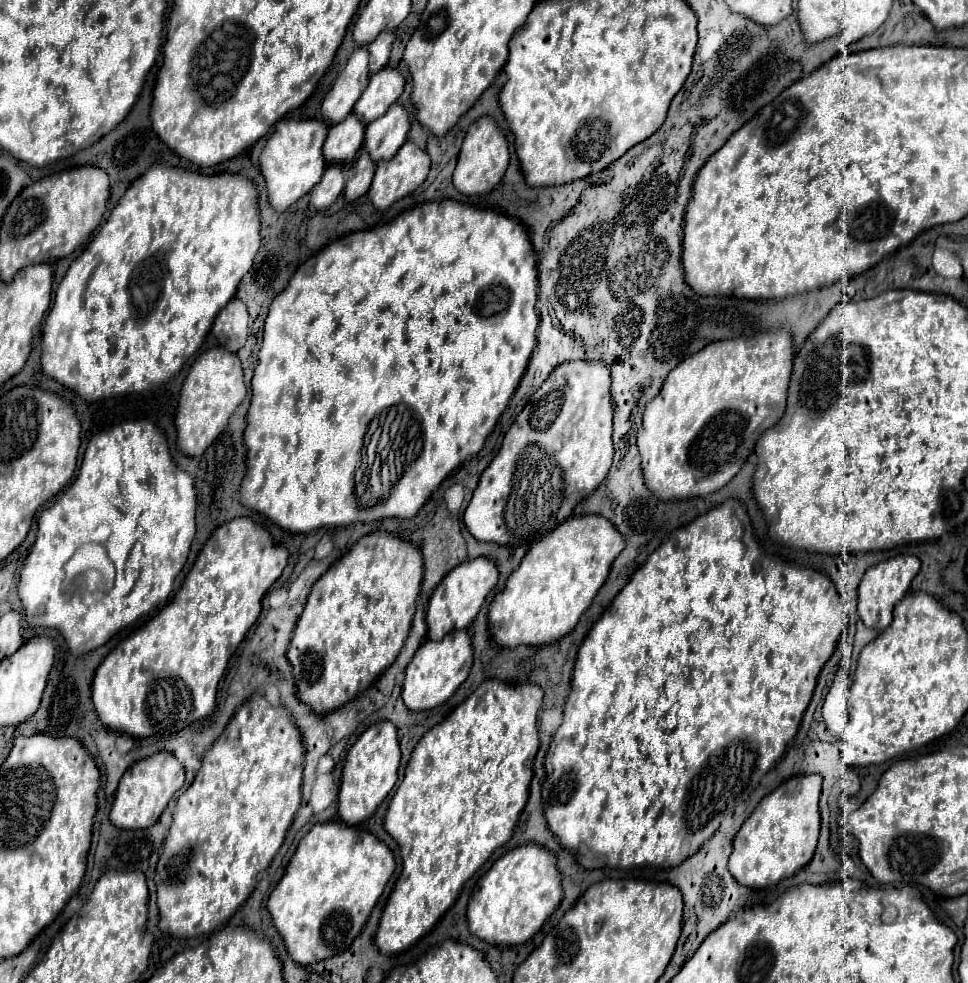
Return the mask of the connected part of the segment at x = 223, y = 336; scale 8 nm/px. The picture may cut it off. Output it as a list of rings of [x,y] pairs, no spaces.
[[[233,298],[215,318],[213,336],[231,352],[237,352],[249,334],[249,314],[241,300]]]

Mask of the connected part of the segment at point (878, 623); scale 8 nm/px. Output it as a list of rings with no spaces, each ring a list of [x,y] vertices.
[[[901,554],[895,558],[883,560],[865,572],[865,576],[859,584],[859,604],[857,604],[859,616],[865,622],[865,626],[869,626],[873,630],[885,630],[891,624],[893,608],[909,592],[911,580],[919,572],[919,566],[921,566],[921,562],[917,556]]]

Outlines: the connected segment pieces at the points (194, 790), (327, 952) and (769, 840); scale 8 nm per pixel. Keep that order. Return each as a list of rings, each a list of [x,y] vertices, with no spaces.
[[[253,694],[231,718],[231,722],[227,724],[227,728],[223,730],[223,734],[217,738],[217,742],[213,744],[213,748],[203,756],[203,766],[199,768],[199,772],[195,774],[193,784],[177,798],[177,806],[175,806],[175,814],[173,814],[173,824],[169,828],[167,834],[167,842],[163,846],[163,852],[159,856],[159,864],[157,864],[157,872],[155,872],[155,884],[157,884],[157,906],[159,906],[159,928],[163,932],[169,932],[173,936],[179,938],[193,938],[193,936],[201,936],[201,934],[209,934],[217,928],[221,928],[233,914],[235,910],[249,898],[249,894],[253,892],[259,874],[271,864],[273,856],[277,854],[279,846],[283,844],[285,832],[293,822],[295,812],[299,810],[301,804],[301,778],[303,778],[303,756],[305,756],[305,748],[303,748],[303,736],[299,732],[299,728],[293,722],[293,716],[287,708],[283,706],[269,706],[267,700],[263,698],[263,694]]]
[[[341,820],[315,824],[301,838],[291,862],[287,864],[285,876],[279,880],[279,884],[275,886],[267,902],[267,910],[273,918],[275,928],[285,940],[289,956],[297,964],[309,964],[309,962],[331,958],[335,954],[341,954],[345,948],[349,948],[355,936],[365,926],[393,870],[395,870],[393,852],[381,840],[377,840],[369,830],[349,826]]]
[[[819,774],[789,778],[757,804],[733,840],[729,872],[737,878],[737,882],[749,888],[775,886],[781,878],[793,876],[813,858],[821,826],[821,782],[823,778]]]

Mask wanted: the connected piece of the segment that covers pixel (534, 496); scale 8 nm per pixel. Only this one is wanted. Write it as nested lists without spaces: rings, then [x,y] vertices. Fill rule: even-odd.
[[[575,360],[559,364],[521,410],[513,426],[507,430],[501,450],[481,474],[479,486],[463,514],[469,534],[481,542],[517,546],[537,542],[557,528],[571,516],[573,508],[605,480],[613,460],[611,420],[611,372],[607,364],[601,360]]]

